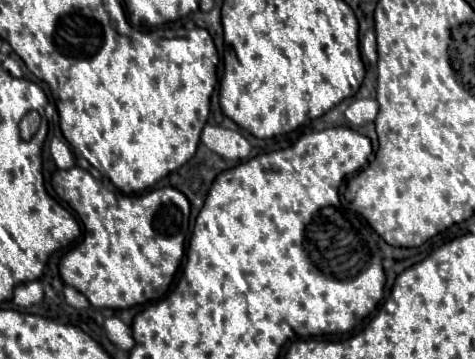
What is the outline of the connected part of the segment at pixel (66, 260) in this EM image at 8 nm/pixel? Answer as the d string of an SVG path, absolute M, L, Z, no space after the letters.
M81 167L55 171L51 183L55 193L79 215L85 229L83 241L69 253L65 253L59 263L61 279L81 291L89 299L89 303L99 309L127 309L139 303L164 299L185 253L185 237L189 227L187 197L173 187L153 189L133 197L125 197L123 193L116 195Z

